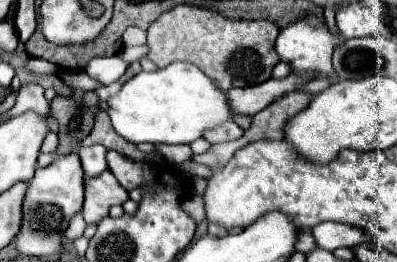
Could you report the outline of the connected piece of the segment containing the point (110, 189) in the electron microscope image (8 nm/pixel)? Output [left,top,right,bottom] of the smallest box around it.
[82,170,128,224]

